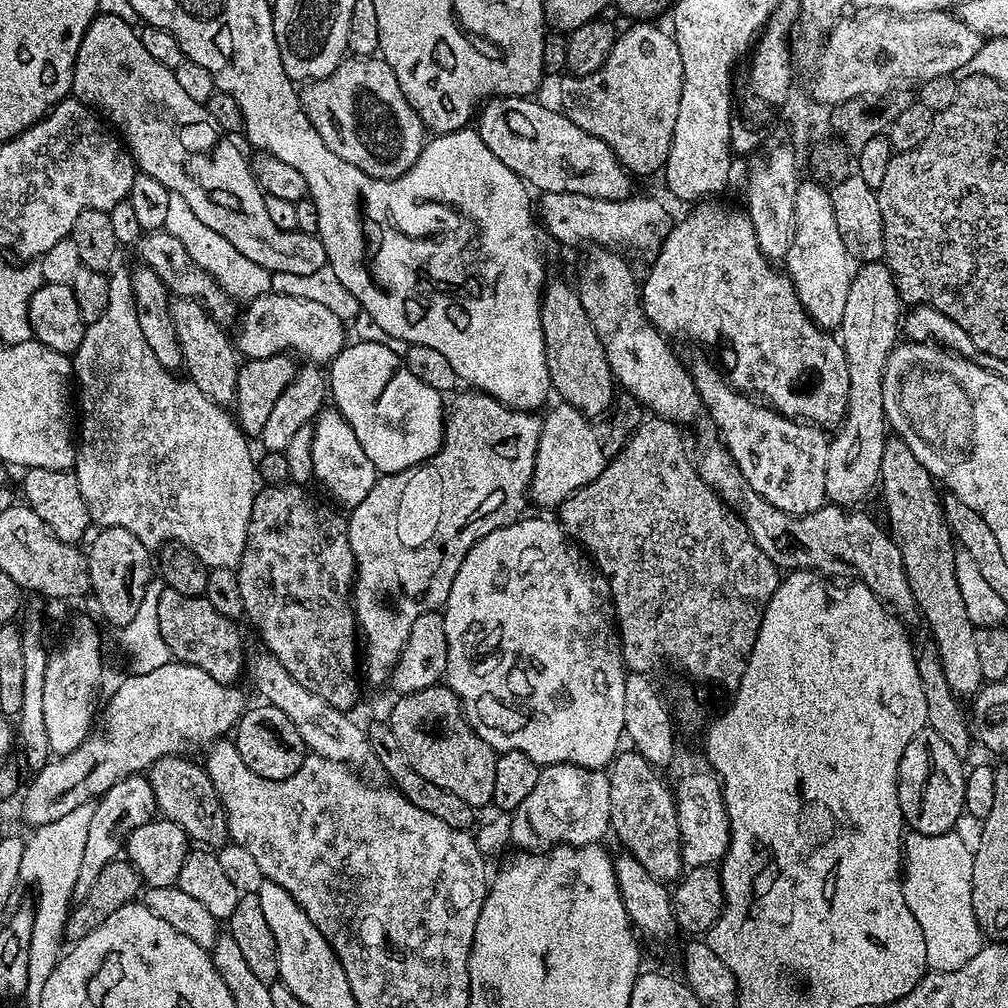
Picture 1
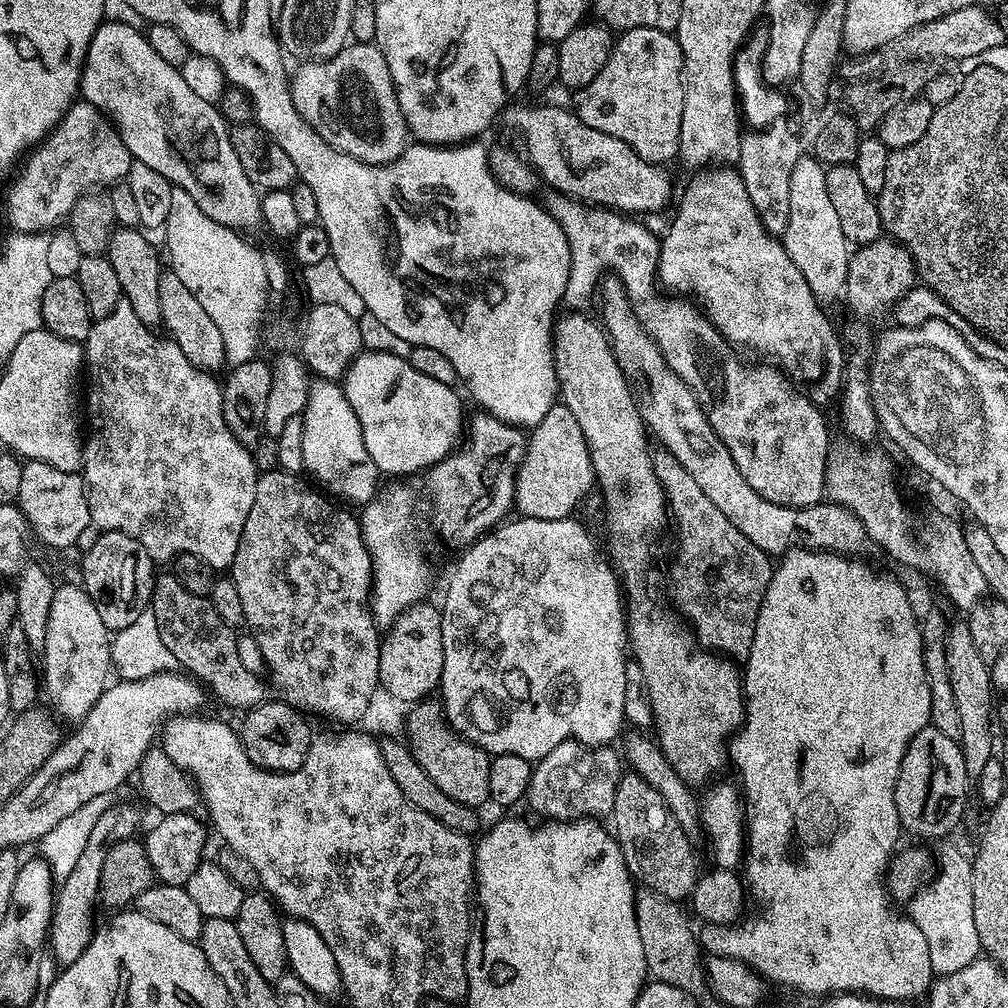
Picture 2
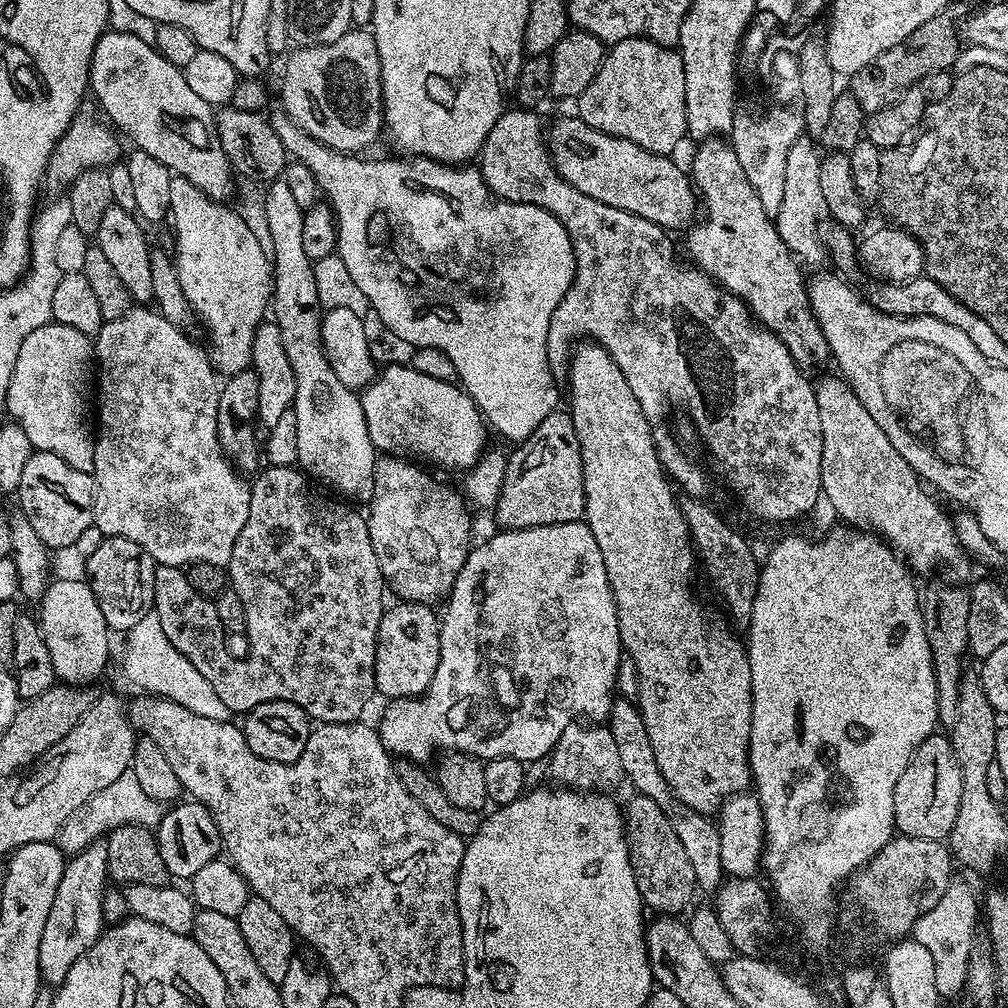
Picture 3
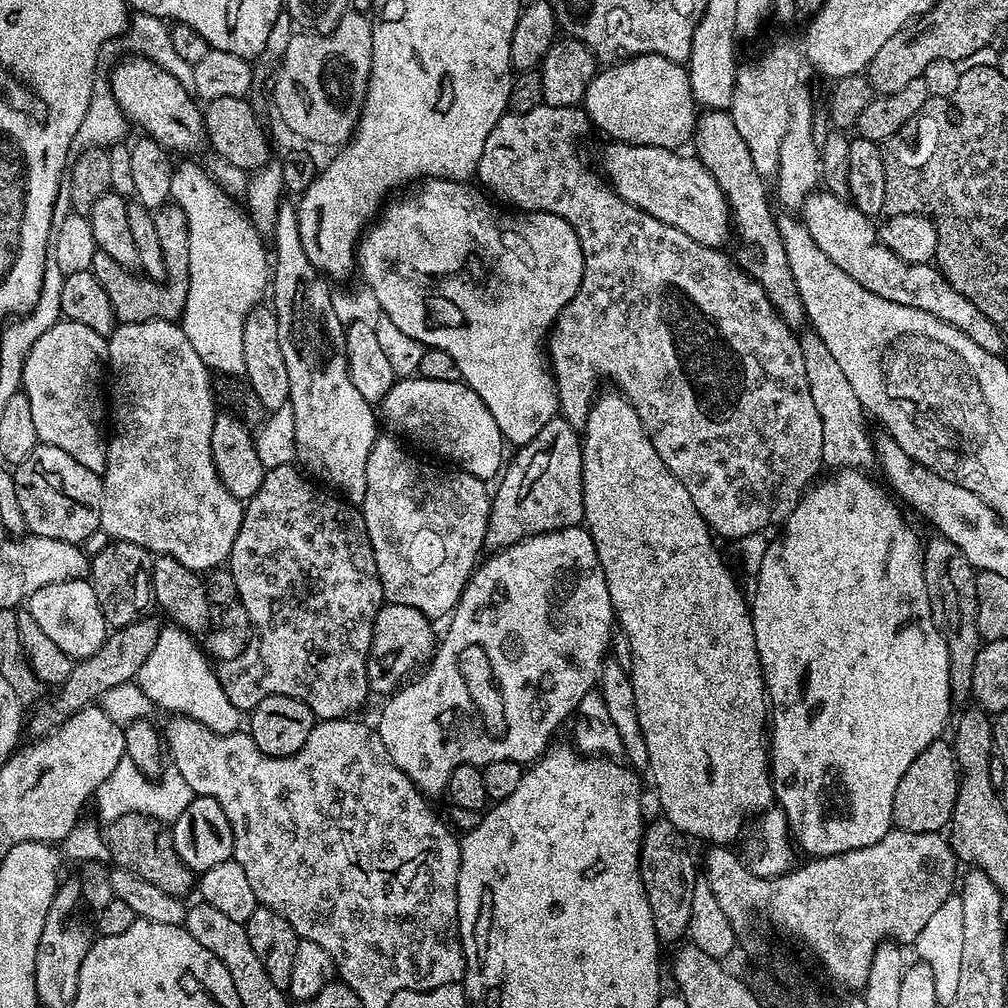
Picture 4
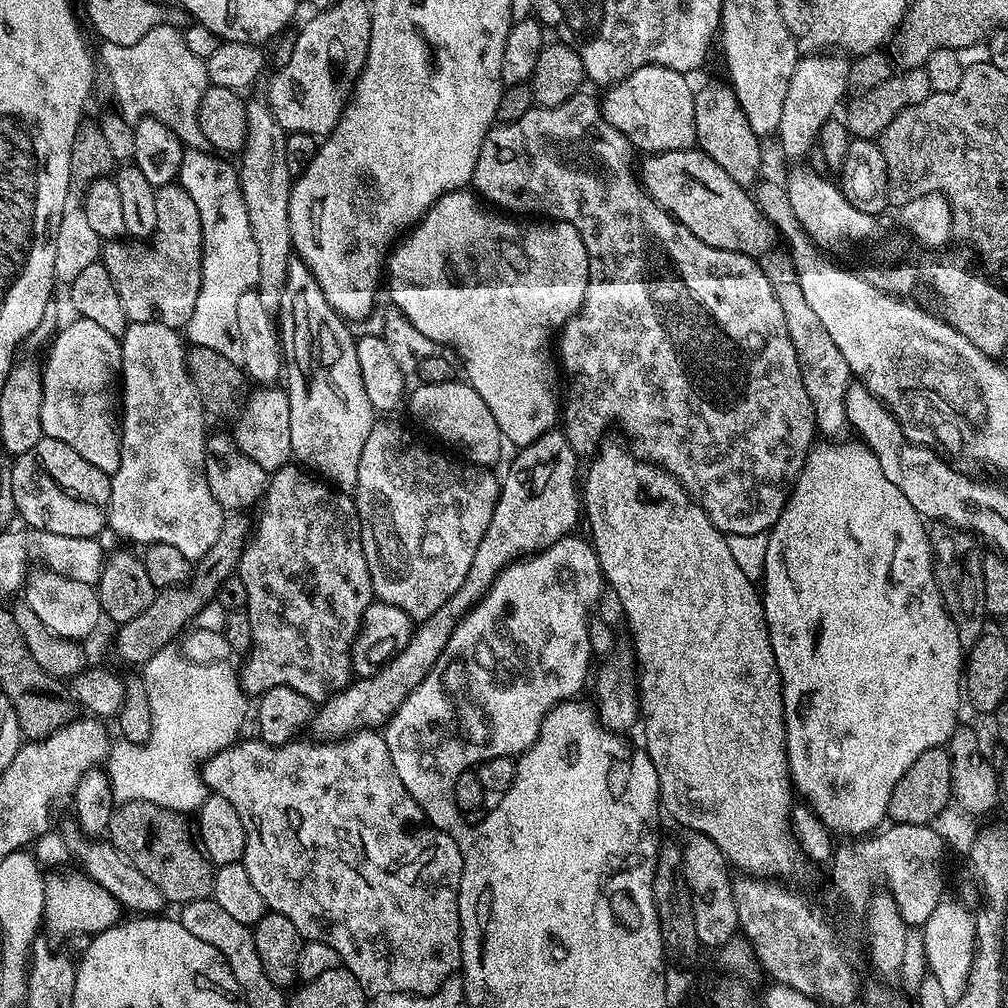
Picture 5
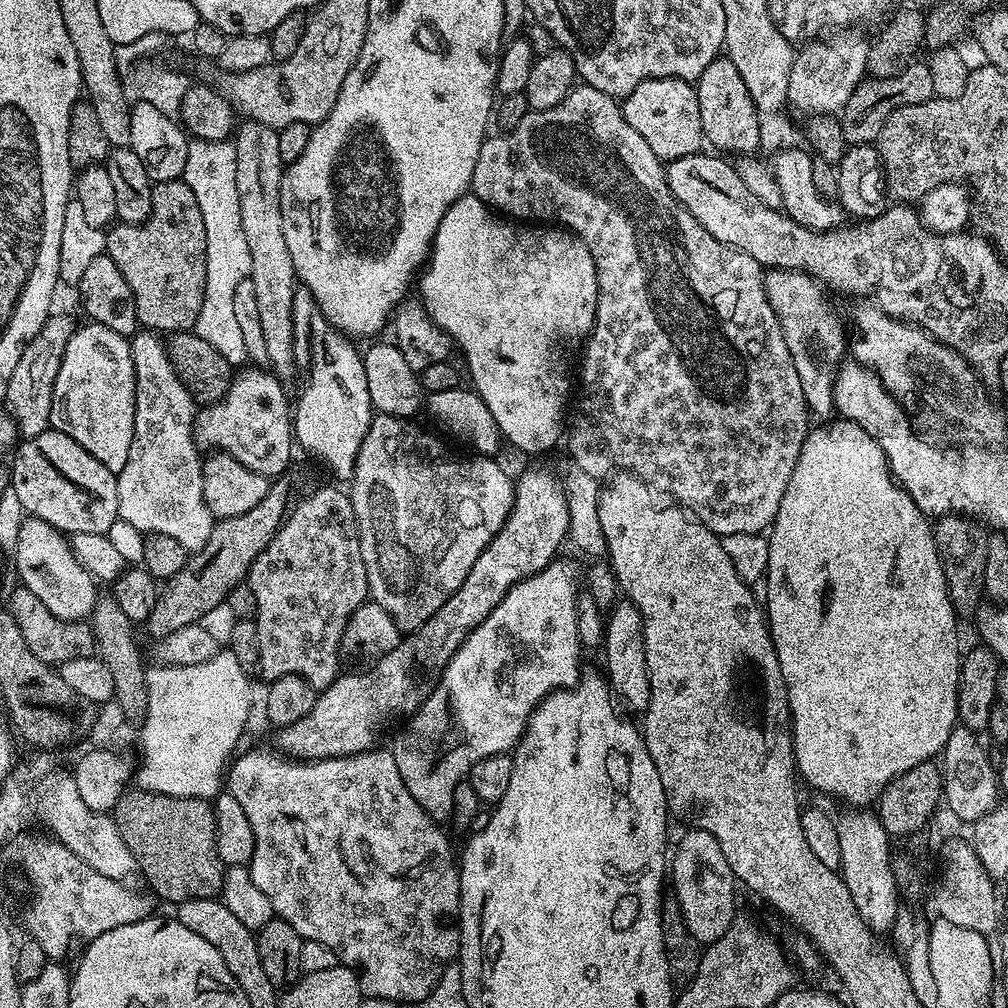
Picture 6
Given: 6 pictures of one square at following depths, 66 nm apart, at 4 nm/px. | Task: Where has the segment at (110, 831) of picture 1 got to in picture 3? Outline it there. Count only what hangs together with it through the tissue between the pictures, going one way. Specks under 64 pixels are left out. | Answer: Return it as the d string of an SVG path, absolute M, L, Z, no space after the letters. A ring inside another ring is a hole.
M93 842L75 853L62 870L62 880L58 883L57 894L43 927L41 946L38 947L40 979L45 985L63 984L66 974L70 974L70 966L74 966L82 954L89 952L105 931L104 883L109 883L110 877L104 850L103 843Z

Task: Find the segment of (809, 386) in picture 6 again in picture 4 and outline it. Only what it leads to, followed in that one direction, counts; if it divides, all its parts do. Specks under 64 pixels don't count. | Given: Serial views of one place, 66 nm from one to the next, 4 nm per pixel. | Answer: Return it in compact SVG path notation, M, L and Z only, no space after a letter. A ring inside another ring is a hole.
M811 330L805 332L805 336L799 337L799 342L802 362L806 362L806 382L810 382L810 398L814 398L818 418L822 418L822 461L832 470L867 469L867 464L874 460L874 436L868 433L869 421L858 402L858 394L854 394L834 354L826 350L826 342L819 340Z

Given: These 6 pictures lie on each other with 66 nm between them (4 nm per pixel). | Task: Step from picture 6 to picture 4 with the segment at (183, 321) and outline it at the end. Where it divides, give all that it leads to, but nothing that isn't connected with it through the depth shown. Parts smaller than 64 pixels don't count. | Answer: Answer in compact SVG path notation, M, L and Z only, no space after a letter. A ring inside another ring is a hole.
M169 202L155 213L155 218L158 242L162 242L162 254L166 260L167 280L163 282L149 280L135 271L124 268L118 262L114 262L114 258L110 258L110 254L99 250L96 251L92 259L90 270L94 274L94 278L98 278L98 282L102 282L102 290L106 290L106 294L112 303L112 310L116 315L117 321L121 324L146 322L147 320L170 320L176 322L184 314L186 294L188 293L188 267L190 266L190 230L186 226L186 214L182 214L182 210L177 204Z

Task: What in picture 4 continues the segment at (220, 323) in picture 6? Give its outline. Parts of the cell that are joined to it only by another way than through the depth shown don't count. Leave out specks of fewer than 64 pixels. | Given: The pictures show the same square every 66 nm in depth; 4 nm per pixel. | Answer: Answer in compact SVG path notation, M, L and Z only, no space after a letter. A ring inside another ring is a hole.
M177 163L172 170L170 178L170 200L171 203L177 204L182 210L182 214L186 214L186 226L190 230L190 266L188 267L188 293L186 294L186 306L182 317L182 327L186 338L190 338L190 346L194 346L198 358L202 358L202 362L213 373L221 372L224 376L244 376L244 367L246 366L246 358L242 358L242 326L246 322L246 314L250 314L250 310L257 307L261 303L260 300L270 288L270 252L266 247L265 237L253 224L252 217L237 201L233 200L227 191L224 192L199 168L196 164L180 164Z

